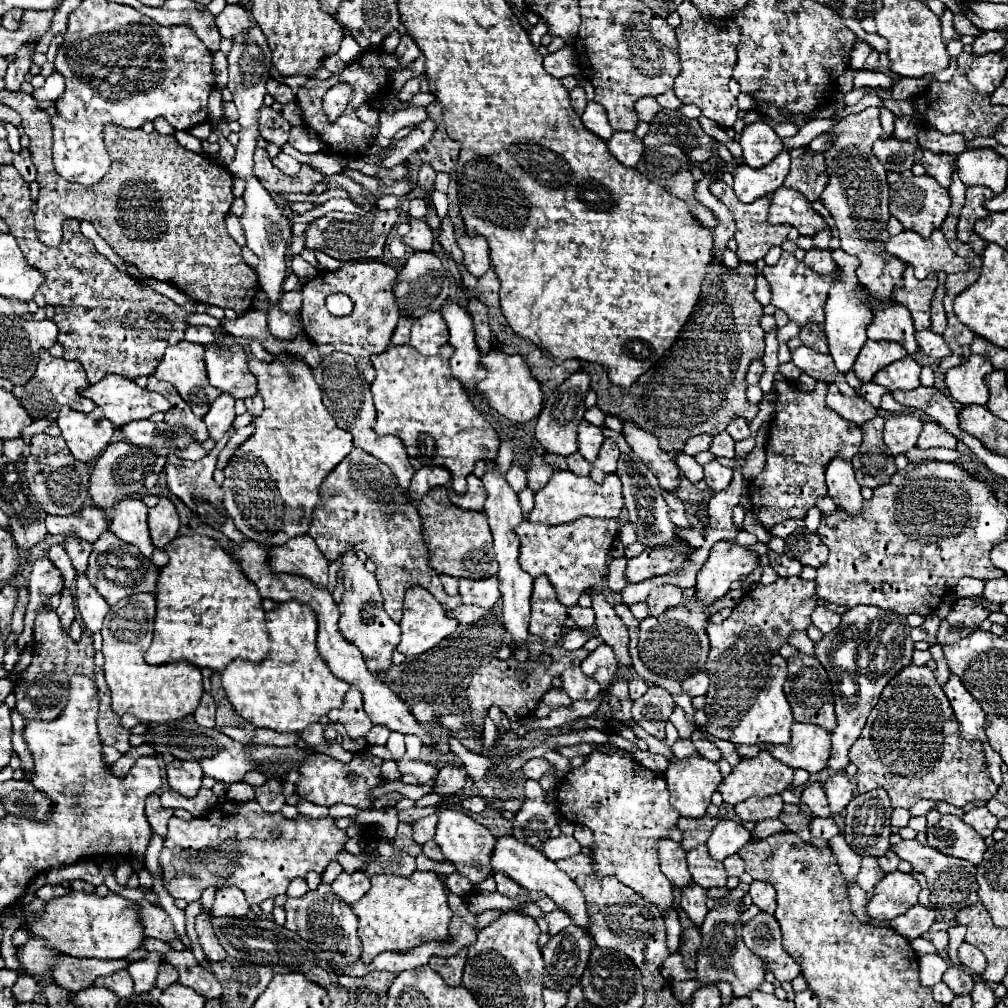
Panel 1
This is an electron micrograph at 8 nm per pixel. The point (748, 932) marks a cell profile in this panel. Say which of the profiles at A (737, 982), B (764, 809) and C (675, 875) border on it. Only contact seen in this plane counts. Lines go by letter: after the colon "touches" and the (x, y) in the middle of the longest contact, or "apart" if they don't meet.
A: touches (751, 949)
B: apart
C: apart

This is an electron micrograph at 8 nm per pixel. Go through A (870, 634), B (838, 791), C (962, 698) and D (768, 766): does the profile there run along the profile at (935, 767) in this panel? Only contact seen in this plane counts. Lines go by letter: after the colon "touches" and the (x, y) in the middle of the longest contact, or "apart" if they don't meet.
A: touches (872, 709)
B: touches (854, 785)
C: touches (957, 720)
D: apart

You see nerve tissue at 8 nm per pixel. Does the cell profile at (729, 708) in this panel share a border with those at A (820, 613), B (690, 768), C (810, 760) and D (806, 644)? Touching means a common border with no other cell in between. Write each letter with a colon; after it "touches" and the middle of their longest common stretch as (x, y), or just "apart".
A: touches (811, 614)
B: apart
C: touches (783, 744)
D: touches (794, 631)

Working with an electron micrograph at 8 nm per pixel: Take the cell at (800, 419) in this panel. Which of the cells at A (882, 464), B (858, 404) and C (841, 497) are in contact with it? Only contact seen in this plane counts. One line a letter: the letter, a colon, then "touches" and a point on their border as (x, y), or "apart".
A: touches (860, 443)
B: touches (836, 411)
C: touches (826, 467)

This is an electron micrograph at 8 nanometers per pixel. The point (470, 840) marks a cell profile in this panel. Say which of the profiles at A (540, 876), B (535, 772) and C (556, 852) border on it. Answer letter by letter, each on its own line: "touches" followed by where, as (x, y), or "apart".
A: touches (491, 856)
B: apart
C: apart

